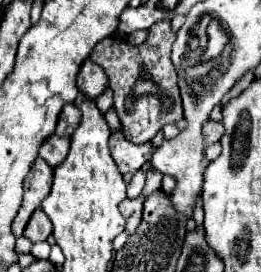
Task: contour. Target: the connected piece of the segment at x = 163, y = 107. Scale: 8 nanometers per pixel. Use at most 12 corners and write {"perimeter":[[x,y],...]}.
{"perimeter":[[157,22],[141,46],[101,40],[109,78],[131,142],[185,118],[169,58],[175,32]]}

